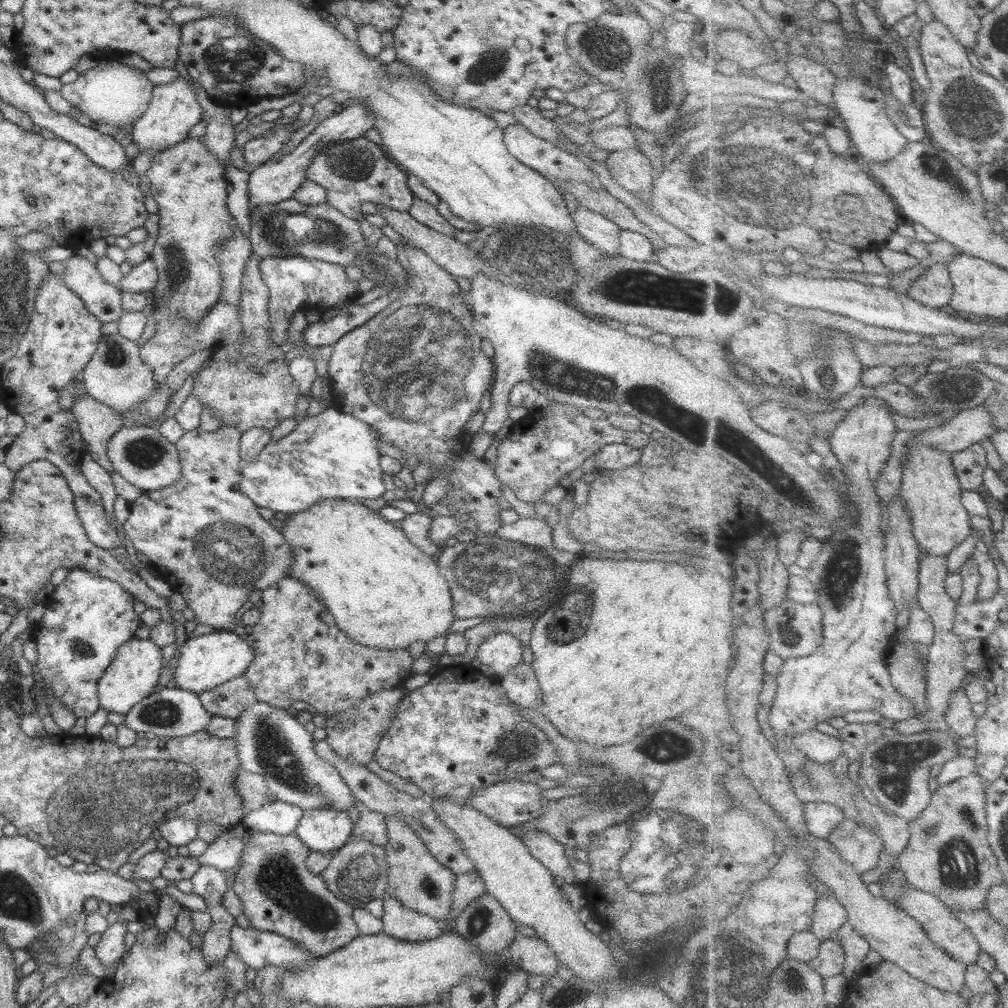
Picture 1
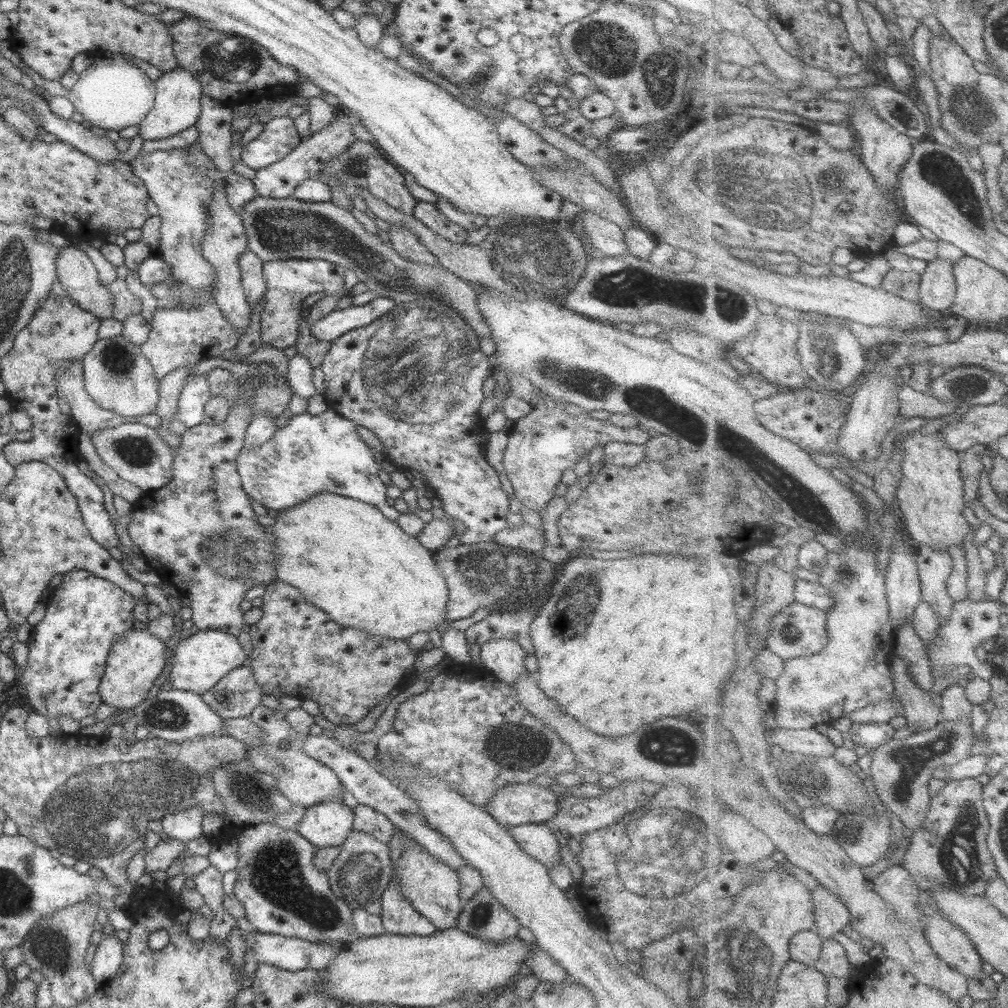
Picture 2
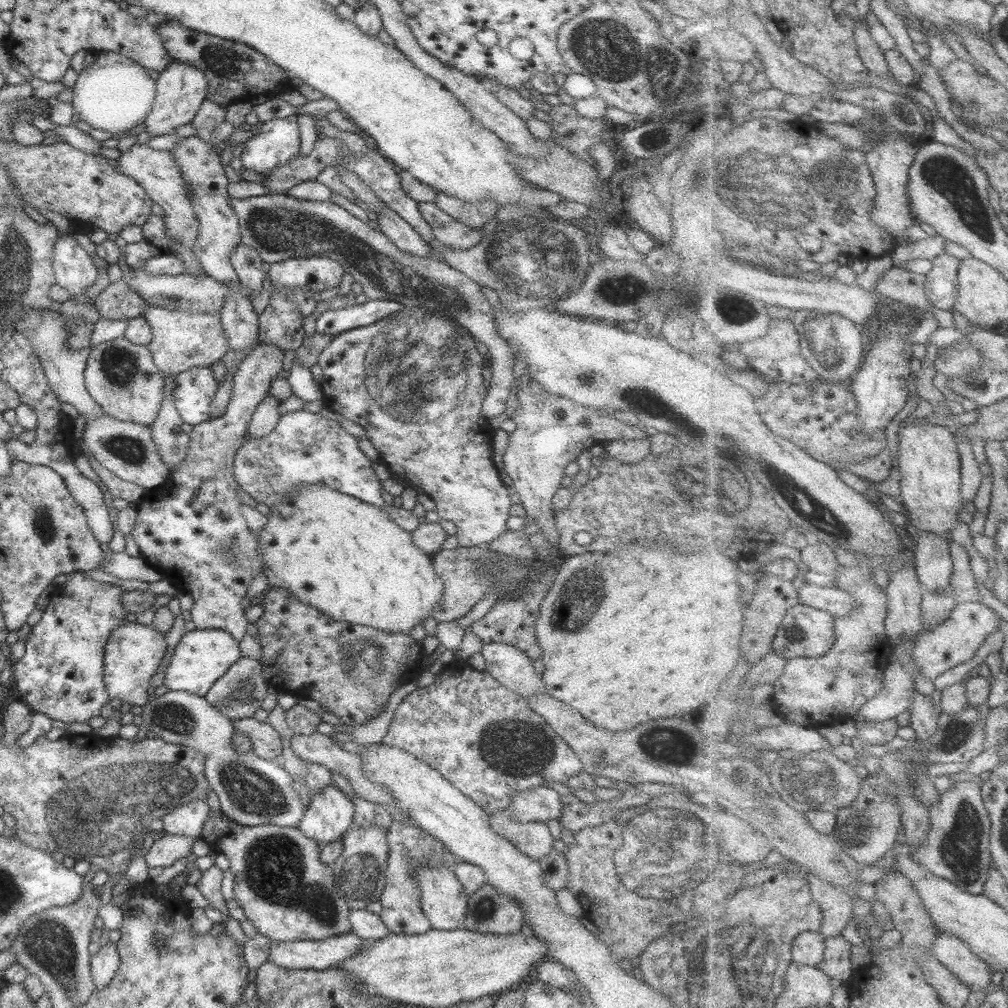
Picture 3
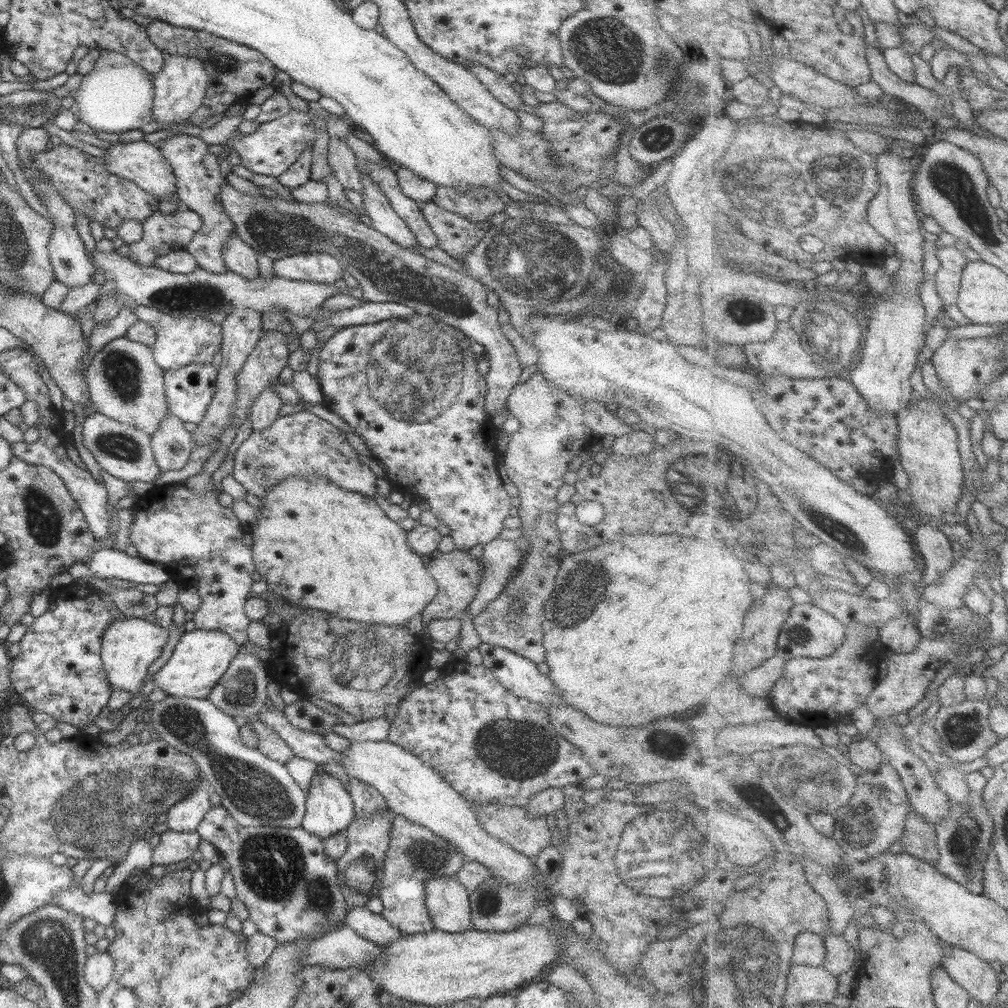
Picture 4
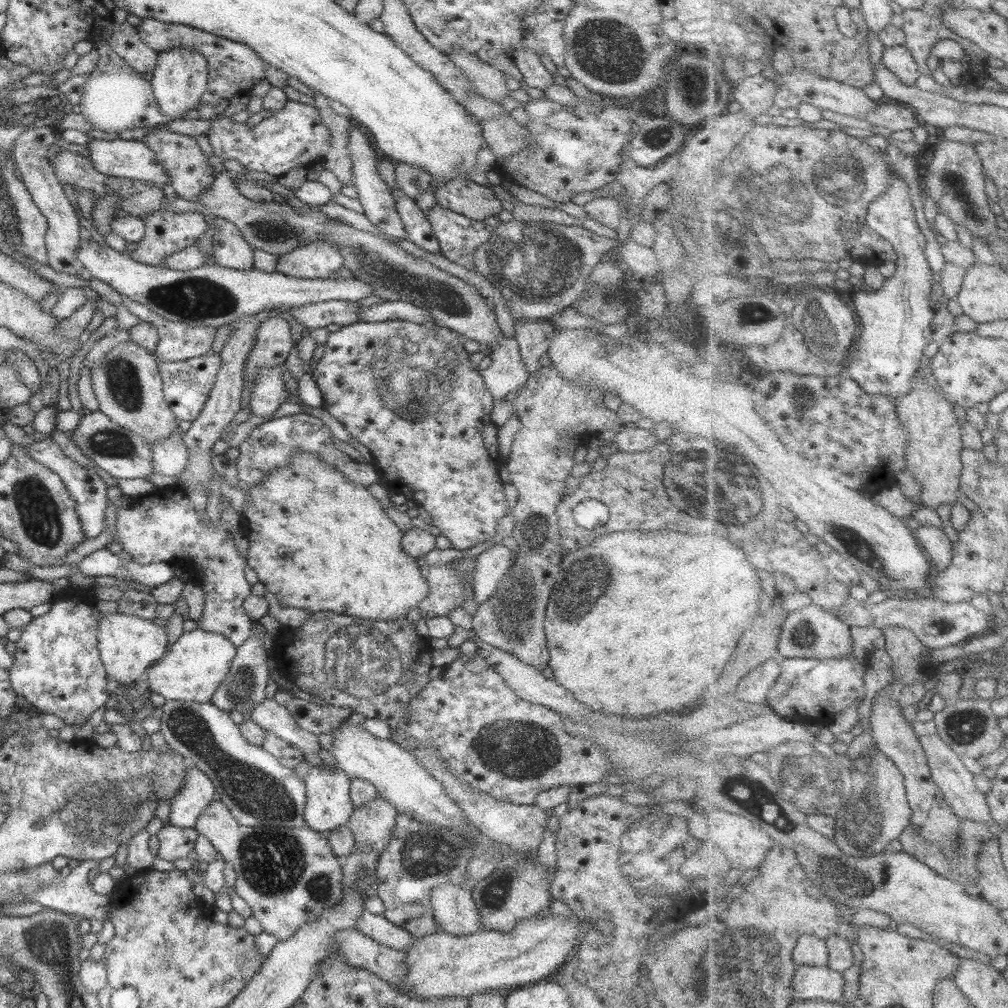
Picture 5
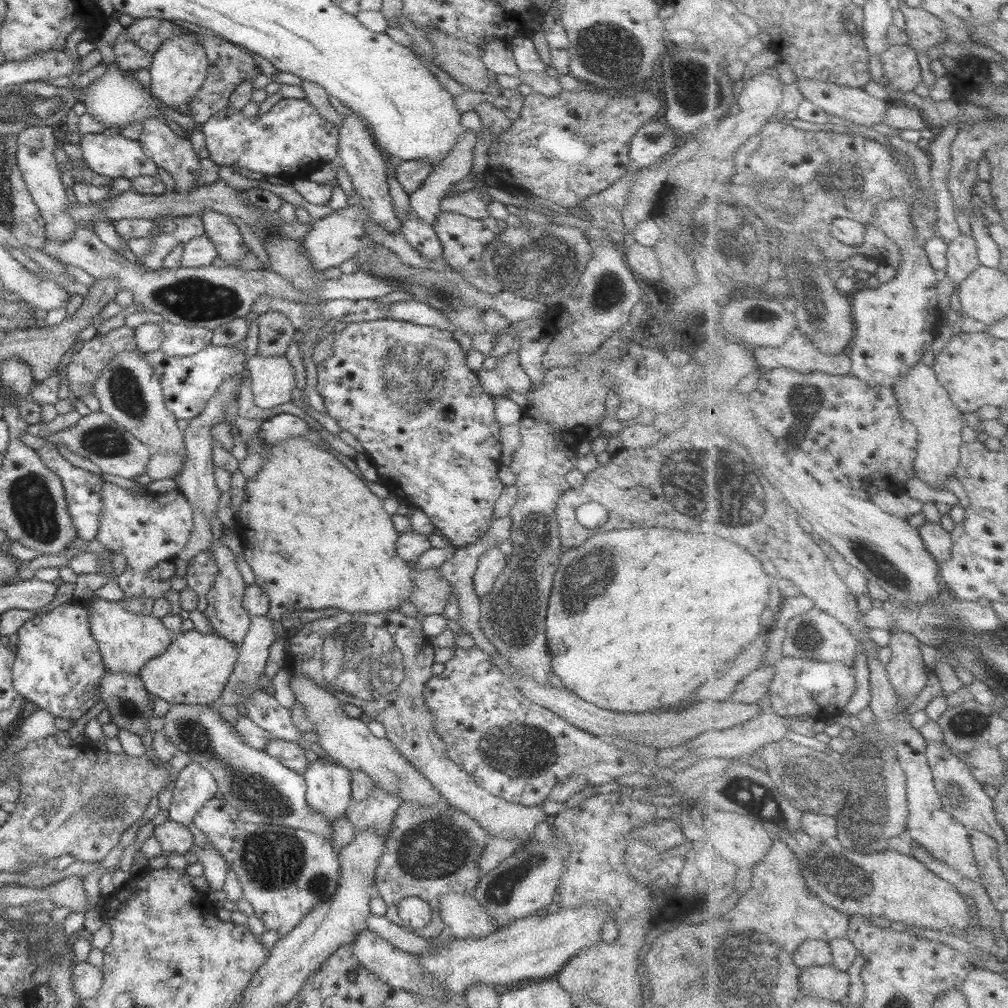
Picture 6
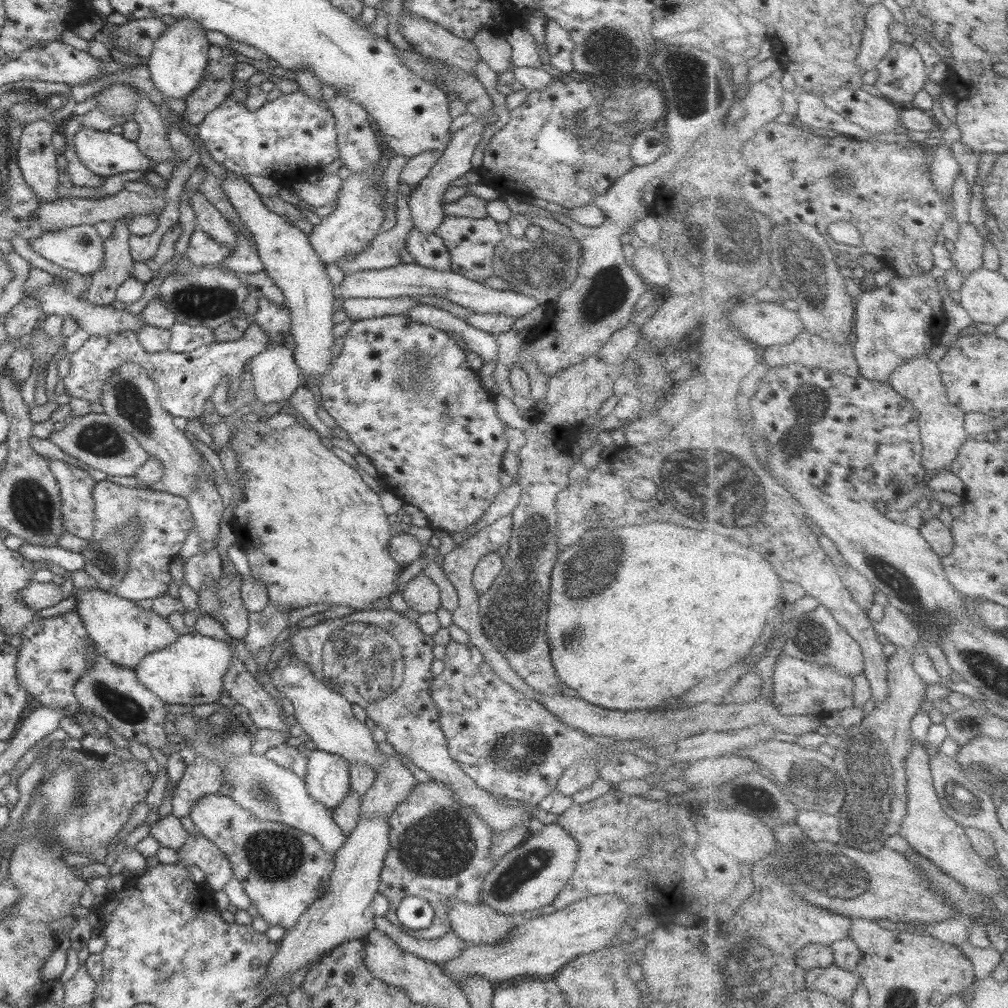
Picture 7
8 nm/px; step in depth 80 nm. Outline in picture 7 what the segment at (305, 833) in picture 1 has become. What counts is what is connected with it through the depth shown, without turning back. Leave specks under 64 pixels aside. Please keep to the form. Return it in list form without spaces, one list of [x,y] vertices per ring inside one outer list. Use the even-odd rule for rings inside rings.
[[[315,749],[307,758],[304,781],[311,798],[332,811],[351,788],[349,762],[341,756]]]

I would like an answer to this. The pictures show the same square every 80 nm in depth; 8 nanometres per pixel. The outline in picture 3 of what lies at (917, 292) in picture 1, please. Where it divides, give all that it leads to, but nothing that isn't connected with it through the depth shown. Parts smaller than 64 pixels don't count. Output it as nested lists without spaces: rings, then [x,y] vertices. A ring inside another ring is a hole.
[[[942,253],[935,261],[933,271],[925,283],[926,297],[933,307],[952,311],[961,293],[960,267],[963,259]]]

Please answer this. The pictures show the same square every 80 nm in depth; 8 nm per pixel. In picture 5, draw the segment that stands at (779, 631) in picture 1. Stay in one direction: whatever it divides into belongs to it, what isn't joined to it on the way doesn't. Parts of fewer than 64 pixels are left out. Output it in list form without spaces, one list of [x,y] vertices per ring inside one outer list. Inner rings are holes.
[[[812,602],[811,605],[792,612],[783,624],[779,652],[781,658],[785,659],[810,658],[818,662],[827,659],[848,659],[854,650],[852,631],[852,627],[844,618]]]

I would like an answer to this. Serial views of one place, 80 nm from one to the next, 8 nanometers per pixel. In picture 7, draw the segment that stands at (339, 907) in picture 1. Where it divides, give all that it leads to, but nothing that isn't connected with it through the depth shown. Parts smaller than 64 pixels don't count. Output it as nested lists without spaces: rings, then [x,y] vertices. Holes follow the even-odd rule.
[[[218,793],[198,797],[194,806],[191,806],[189,816],[195,824],[195,830],[224,853],[233,868],[234,877],[242,883],[246,895],[252,901],[250,904],[257,908],[259,916],[263,917],[270,927],[281,926],[286,931],[295,928],[300,916],[328,892],[335,868],[334,857],[326,854],[320,842],[305,832],[282,823],[260,820],[237,805],[228,795]]]

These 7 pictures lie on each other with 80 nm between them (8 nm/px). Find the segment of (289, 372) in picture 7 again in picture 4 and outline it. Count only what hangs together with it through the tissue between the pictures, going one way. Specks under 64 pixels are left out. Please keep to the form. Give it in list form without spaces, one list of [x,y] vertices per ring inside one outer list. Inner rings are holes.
[[[270,384],[264,392],[252,404],[250,408],[250,420],[253,431],[270,428],[279,418],[278,414],[283,406],[282,400],[276,394],[276,385]]]

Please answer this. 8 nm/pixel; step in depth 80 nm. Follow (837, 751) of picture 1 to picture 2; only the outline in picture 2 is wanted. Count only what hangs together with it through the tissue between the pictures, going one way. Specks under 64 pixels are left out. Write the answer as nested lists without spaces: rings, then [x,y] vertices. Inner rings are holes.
[[[815,727],[802,730],[778,728],[767,732],[773,746],[779,745],[787,754],[804,753],[812,756],[832,756],[839,749],[826,734]]]

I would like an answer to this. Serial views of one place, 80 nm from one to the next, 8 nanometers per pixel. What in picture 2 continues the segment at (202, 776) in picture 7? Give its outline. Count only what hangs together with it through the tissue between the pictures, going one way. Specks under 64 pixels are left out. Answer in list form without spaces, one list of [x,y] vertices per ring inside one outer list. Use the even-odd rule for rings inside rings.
[[[196,807],[166,815],[161,820],[163,832],[168,838],[186,844],[188,841],[202,837],[203,817],[203,810]]]

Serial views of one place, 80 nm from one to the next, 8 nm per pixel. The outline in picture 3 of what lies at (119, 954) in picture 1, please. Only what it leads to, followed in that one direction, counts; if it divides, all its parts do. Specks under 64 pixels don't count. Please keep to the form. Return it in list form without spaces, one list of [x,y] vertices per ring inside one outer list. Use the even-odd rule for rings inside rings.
[[[114,943],[104,945],[91,956],[91,976],[95,991],[109,987],[120,966],[120,955]]]

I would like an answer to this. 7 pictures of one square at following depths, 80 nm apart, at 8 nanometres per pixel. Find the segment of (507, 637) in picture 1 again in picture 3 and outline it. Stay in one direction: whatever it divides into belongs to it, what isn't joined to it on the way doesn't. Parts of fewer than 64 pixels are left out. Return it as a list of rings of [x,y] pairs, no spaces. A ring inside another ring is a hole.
[[[490,643],[482,647],[481,654],[485,659],[483,669],[489,672],[502,686],[518,693],[525,699],[527,696],[533,696],[533,694],[546,693],[543,673],[536,672],[536,669],[532,667],[533,660],[528,658],[525,653],[522,653],[519,648],[506,643]]]

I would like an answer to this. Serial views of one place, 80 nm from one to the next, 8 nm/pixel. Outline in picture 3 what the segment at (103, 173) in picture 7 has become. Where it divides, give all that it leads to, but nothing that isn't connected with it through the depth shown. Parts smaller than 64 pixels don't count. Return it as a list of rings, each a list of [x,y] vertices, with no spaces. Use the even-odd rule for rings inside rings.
[[[135,143],[130,149],[122,151],[118,158],[118,171],[120,173],[133,178],[153,200],[155,204],[159,204],[165,214],[163,215],[166,223],[167,235],[171,238],[171,245],[168,248],[168,253],[178,255],[179,259],[183,260],[185,272],[191,275],[207,275],[201,264],[192,252],[192,247],[196,237],[198,236],[199,222],[197,214],[192,208],[188,198],[187,186],[182,178],[180,168],[171,151],[155,150],[146,143]]]

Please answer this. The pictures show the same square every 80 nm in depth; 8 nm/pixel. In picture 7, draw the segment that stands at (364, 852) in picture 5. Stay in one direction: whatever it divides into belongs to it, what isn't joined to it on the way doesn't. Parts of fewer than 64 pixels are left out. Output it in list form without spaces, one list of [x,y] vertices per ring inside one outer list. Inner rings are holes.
[[[389,751],[381,766],[382,770],[375,773],[375,779],[370,788],[363,794],[361,804],[361,818],[370,818],[378,815],[388,819],[391,812],[411,793],[418,781],[412,772],[406,768],[402,755],[396,751]]]

